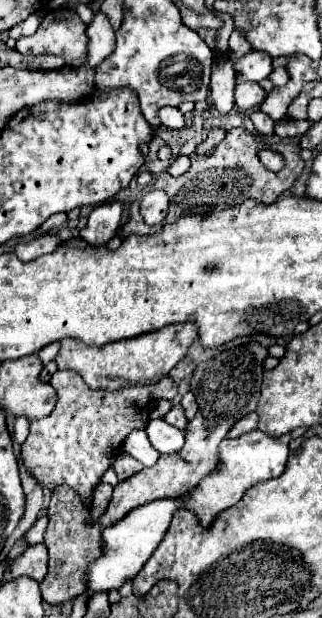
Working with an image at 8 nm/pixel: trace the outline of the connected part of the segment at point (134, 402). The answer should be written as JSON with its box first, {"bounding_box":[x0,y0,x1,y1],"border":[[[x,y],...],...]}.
{"bounding_box":[21,369,177,499],"border":[[[67,369],[57,371],[51,385],[57,391],[57,405],[49,417],[31,423],[29,437],[21,445],[25,467],[45,487],[53,489],[57,485],[69,485],[77,489],[77,493],[83,493],[85,499],[91,497],[103,471],[109,469],[113,449],[117,449],[133,429],[143,429],[149,421],[145,409],[149,401],[171,401],[177,395],[177,385],[171,377],[163,377],[157,385],[147,385],[145,393],[141,393],[141,387],[123,387],[113,393],[105,389],[89,389],[79,373]]]}

